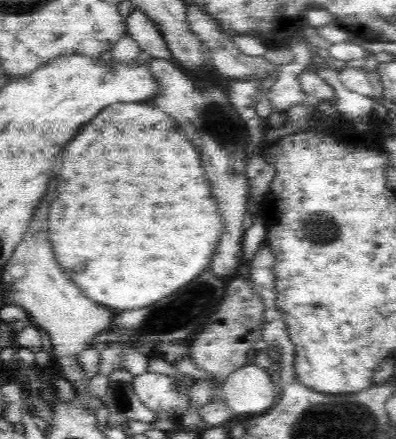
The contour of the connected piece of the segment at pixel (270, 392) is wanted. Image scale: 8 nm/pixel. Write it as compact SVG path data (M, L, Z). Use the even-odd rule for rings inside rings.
M250 362L229 374L221 389L231 412L245 418L270 409L279 397L267 370Z

